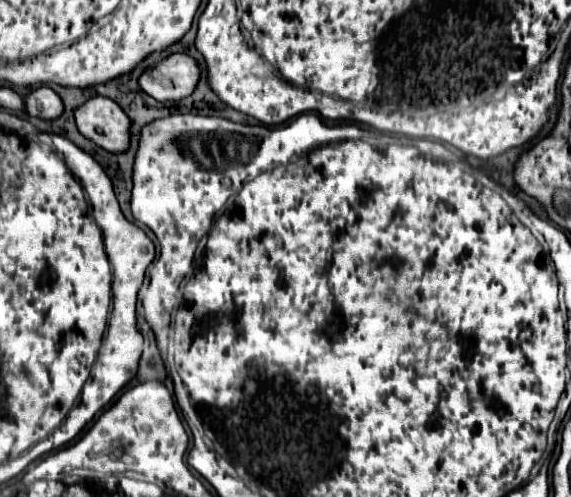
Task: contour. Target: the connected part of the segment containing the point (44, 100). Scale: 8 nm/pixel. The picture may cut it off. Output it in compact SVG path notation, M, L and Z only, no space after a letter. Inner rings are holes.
M38 86L38 88L32 88L28 94L22 96L24 98L24 106L26 106L26 112L30 116L38 116L42 120L54 120L62 114L62 102L60 102L60 96L54 94L52 88L48 86Z

